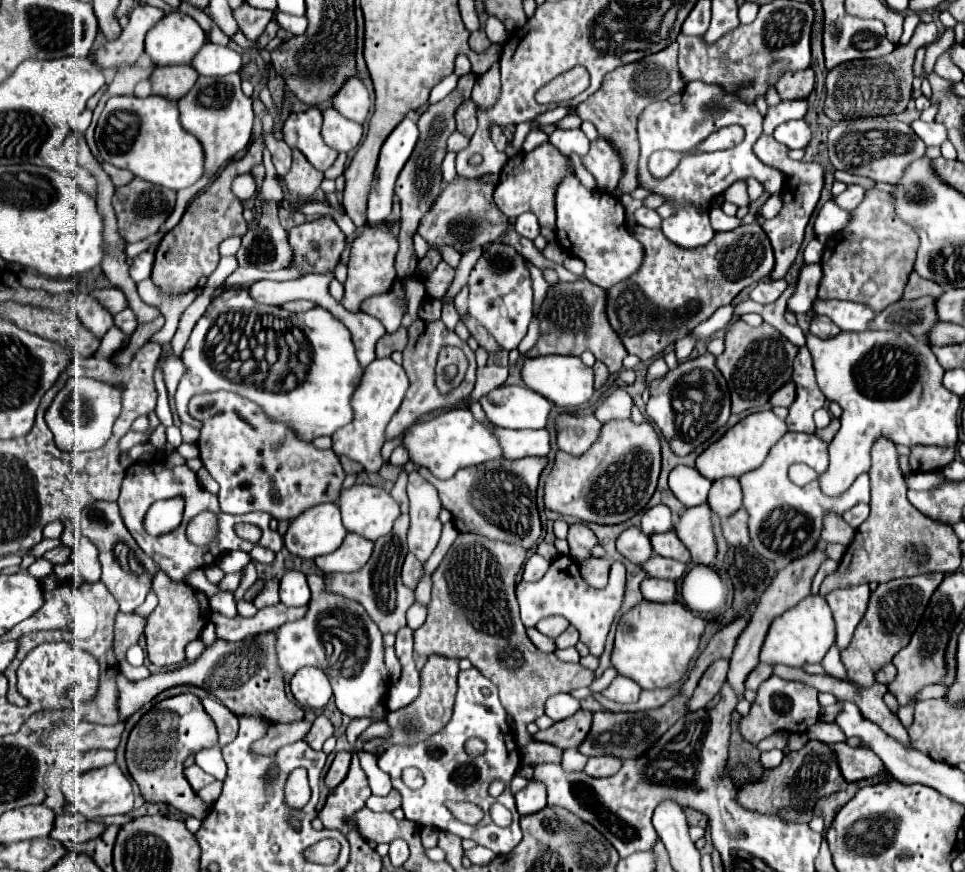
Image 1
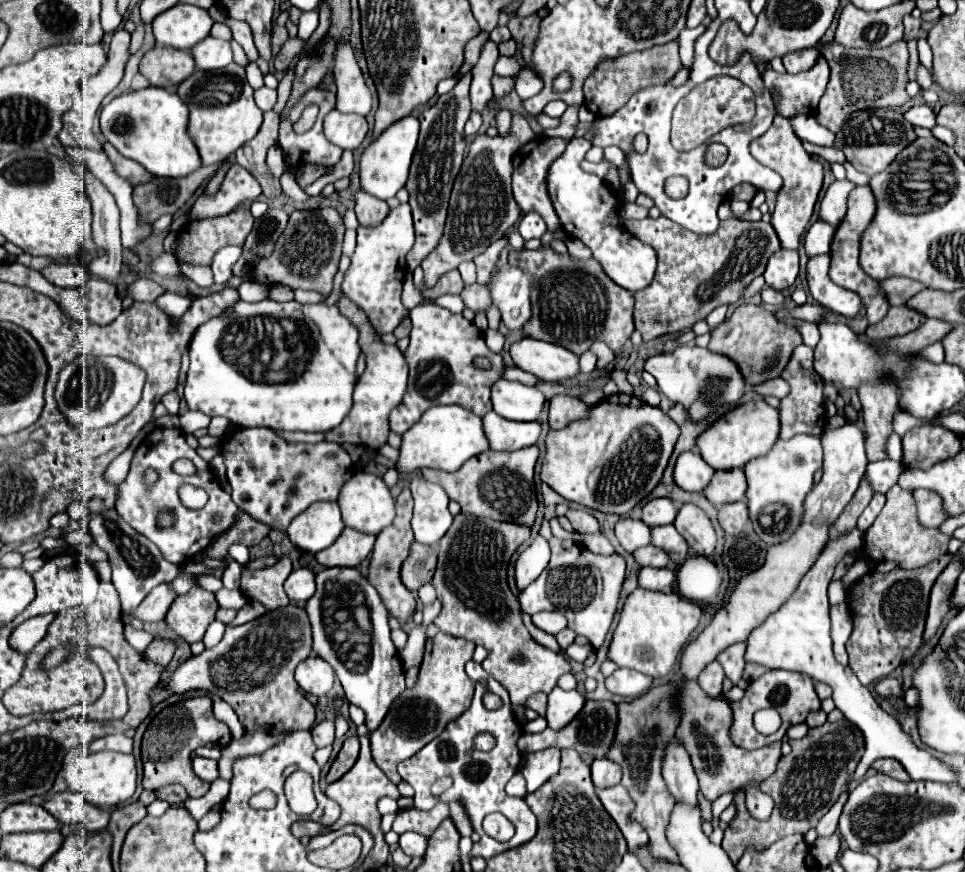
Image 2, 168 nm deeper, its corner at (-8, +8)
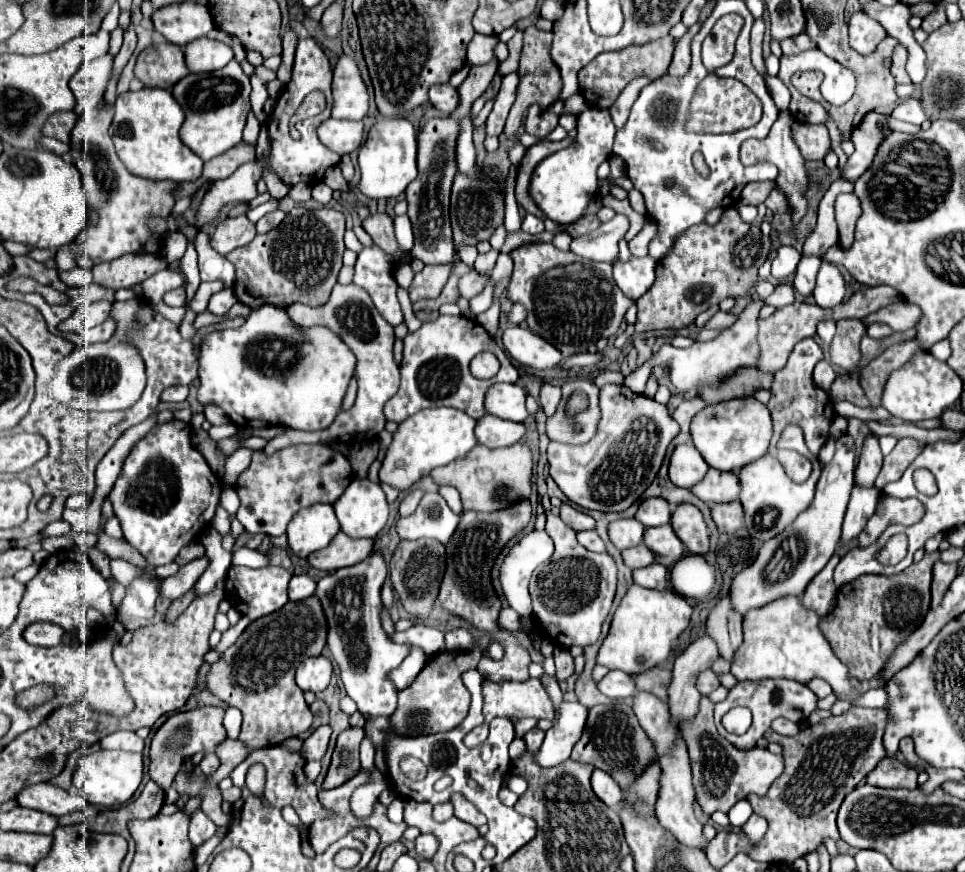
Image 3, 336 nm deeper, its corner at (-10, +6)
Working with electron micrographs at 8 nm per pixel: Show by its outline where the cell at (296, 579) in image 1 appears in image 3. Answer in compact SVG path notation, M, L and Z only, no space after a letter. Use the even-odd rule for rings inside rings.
M294 574L288 584L288 596L290 596L290 600L296 600L296 602L302 598L310 598L314 594L314 590L316 590L316 582L306 574L300 574L300 576Z

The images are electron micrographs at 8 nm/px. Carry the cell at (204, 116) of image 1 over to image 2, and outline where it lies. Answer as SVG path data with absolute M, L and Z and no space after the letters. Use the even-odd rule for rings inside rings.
M232 62L222 70L204 72L198 70L190 80L184 80L178 86L178 96L190 108L190 136L194 136L202 164L212 166L220 164L224 158L232 156L244 142L252 140L258 134L262 124L262 110L256 106L252 88L246 82L244 66Z

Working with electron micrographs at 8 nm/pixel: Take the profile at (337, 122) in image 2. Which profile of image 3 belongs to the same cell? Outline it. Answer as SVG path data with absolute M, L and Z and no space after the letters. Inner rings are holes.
M328 118L318 126L318 138L324 146L328 146L332 152L344 156L352 154L360 148L364 136L364 124L352 122L352 120L336 120Z

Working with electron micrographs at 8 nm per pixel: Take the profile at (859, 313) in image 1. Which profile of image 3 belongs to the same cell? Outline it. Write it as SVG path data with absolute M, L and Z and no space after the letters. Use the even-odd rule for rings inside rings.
M824 260L818 270L816 288L812 292L814 302L822 308L832 308L844 302L844 294L846 294L846 286L844 286L844 278L840 270L834 264Z

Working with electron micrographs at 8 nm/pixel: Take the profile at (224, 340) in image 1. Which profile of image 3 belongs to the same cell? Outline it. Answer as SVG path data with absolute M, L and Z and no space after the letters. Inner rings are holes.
M262 306L250 312L244 326L212 332L206 336L200 352L198 400L202 404L214 402L240 428L288 426L296 430L324 430L340 412L348 382L354 376L354 366L356 356L336 334L330 334L328 328L318 326L306 332L290 322L286 310Z

